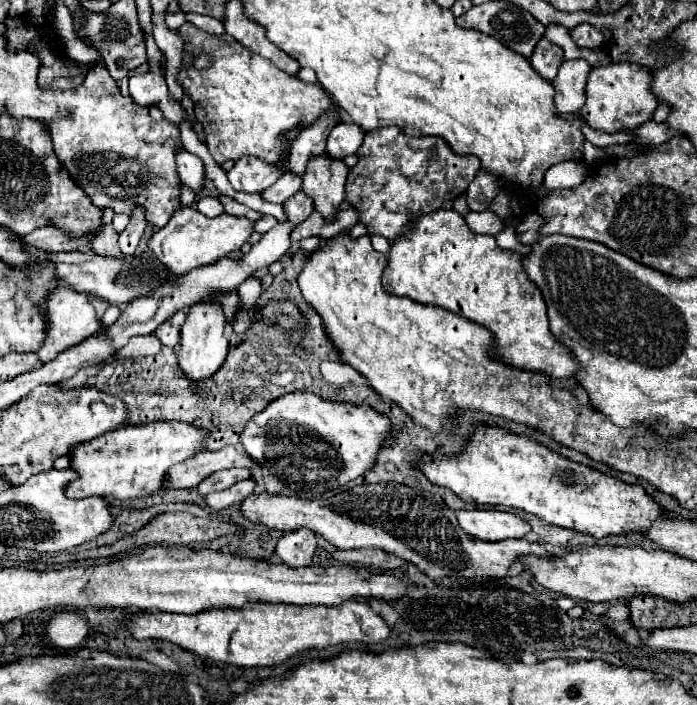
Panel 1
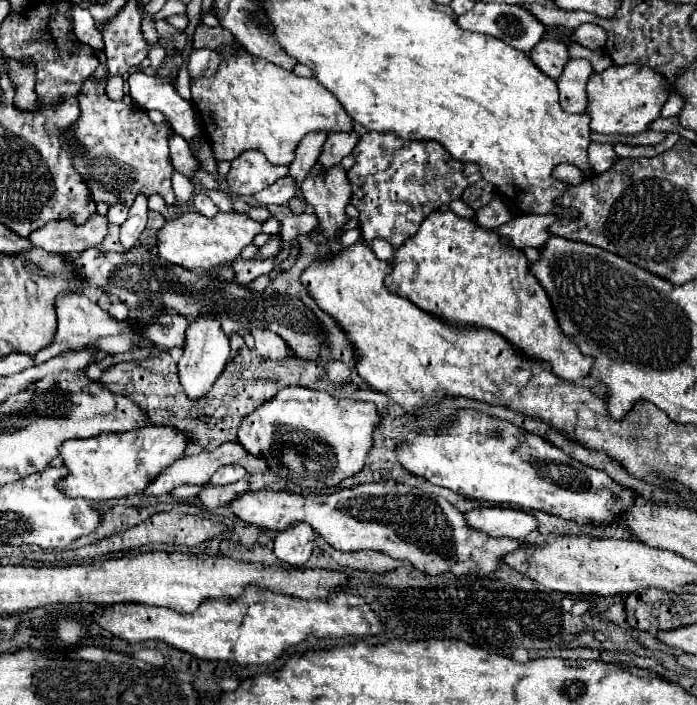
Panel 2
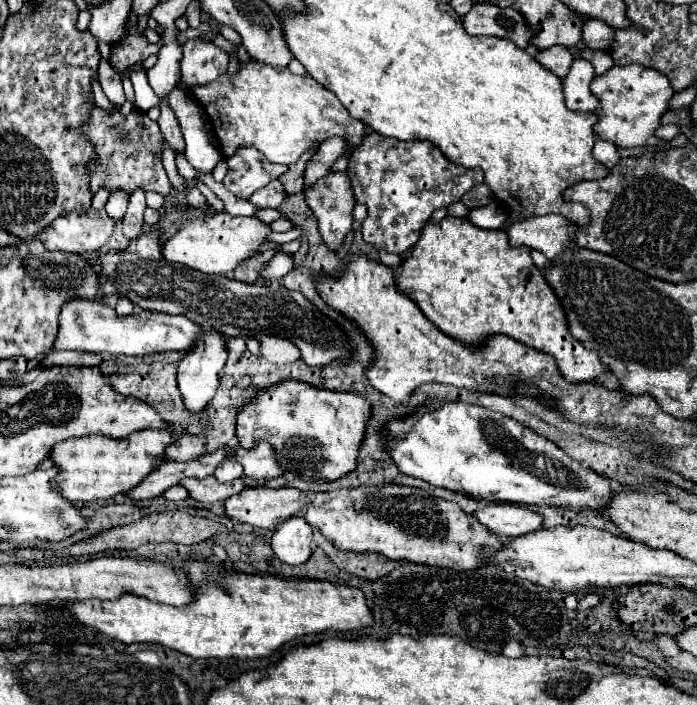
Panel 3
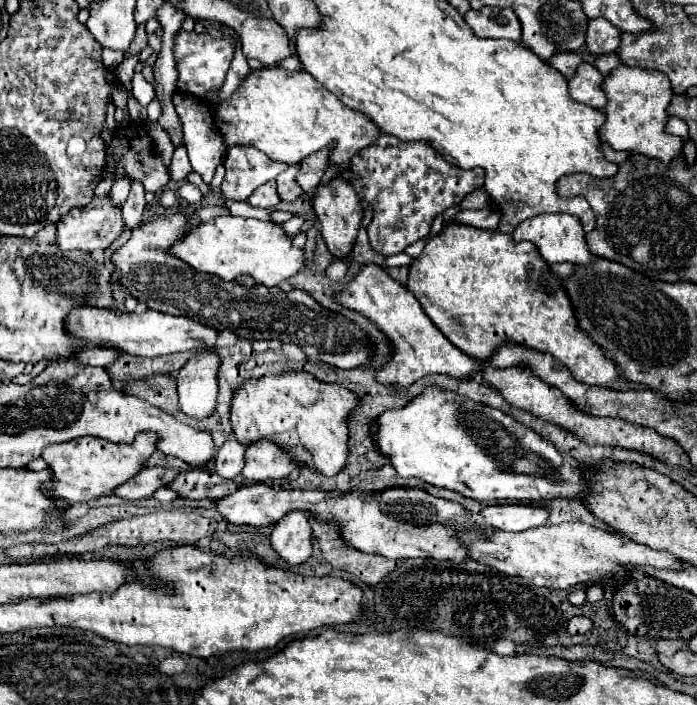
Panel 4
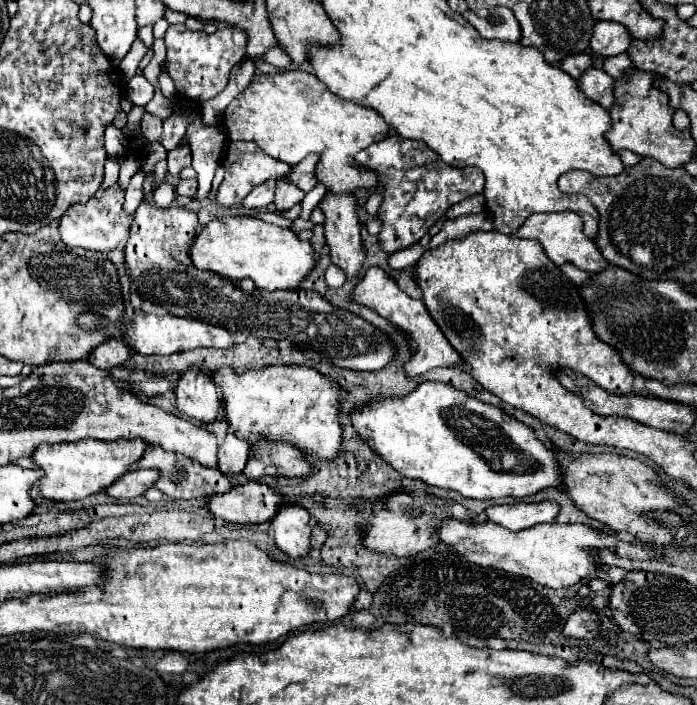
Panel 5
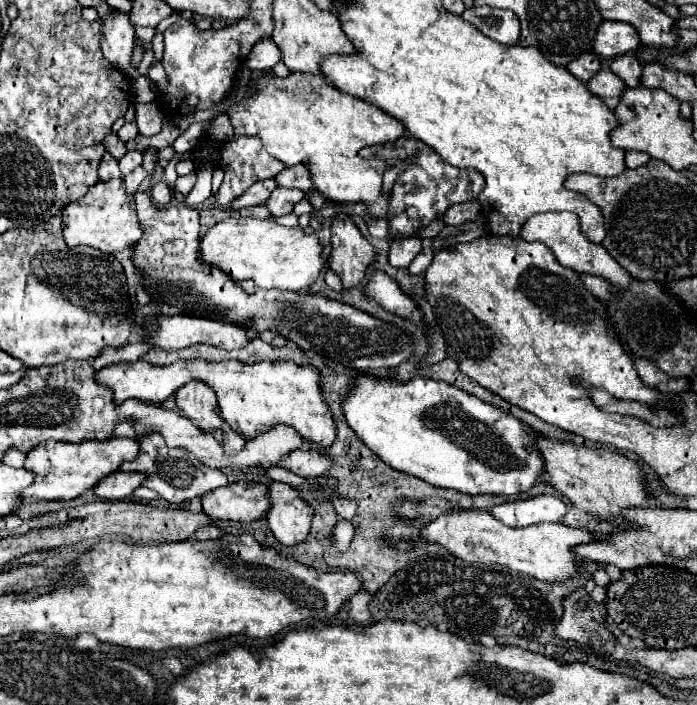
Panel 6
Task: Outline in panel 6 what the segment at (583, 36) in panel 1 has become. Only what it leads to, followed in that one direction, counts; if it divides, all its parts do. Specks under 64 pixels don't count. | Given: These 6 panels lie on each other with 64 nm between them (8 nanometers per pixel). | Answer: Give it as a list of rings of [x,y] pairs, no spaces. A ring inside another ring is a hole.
[[[604,20],[594,38],[594,52],[602,58],[614,58],[626,54],[640,44],[638,32],[630,24],[616,24]]]

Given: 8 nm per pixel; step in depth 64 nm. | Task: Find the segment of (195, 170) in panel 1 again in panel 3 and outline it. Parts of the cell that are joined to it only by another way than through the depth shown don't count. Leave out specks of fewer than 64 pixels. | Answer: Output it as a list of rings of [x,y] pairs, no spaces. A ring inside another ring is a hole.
[[[164,104],[160,106],[160,128],[162,128],[162,134],[164,134],[164,140],[168,142],[168,146],[176,152],[176,154],[184,154],[184,138],[182,138],[182,132],[178,128],[178,120],[174,120],[174,112],[170,112],[170,108]]]

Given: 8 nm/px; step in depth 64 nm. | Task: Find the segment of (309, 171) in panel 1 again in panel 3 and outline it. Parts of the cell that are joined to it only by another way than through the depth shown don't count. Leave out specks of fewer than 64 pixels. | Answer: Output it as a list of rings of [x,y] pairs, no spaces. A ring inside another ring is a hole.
[[[328,172],[320,184],[304,190],[306,204],[318,218],[318,230],[328,248],[340,250],[344,236],[352,230],[354,192],[346,172]]]

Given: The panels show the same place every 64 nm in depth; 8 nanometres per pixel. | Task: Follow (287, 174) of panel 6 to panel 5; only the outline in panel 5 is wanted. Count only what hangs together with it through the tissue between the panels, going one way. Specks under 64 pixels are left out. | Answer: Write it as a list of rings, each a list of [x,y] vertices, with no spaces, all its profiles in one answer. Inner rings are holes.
[[[306,156],[300,164],[296,164],[290,172],[288,172],[288,178],[292,184],[296,184],[300,190],[304,192],[310,192],[318,180],[316,180],[316,156]]]

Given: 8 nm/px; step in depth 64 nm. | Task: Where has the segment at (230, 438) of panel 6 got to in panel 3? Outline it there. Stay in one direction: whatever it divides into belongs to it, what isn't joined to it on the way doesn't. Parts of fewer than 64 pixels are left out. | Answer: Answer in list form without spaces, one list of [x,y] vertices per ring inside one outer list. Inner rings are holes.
[[[232,460],[222,462],[222,464],[216,468],[216,472],[214,472],[214,478],[220,480],[220,482],[232,482],[232,480],[236,480],[236,478],[240,478],[240,476],[242,476],[242,468],[240,468],[238,462],[232,462]]]

